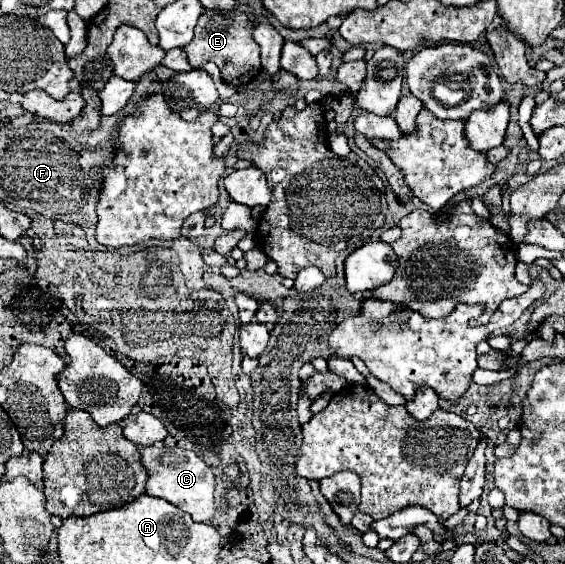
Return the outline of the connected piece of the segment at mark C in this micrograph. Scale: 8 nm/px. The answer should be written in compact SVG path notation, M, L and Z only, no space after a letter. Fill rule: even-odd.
M160 446L140 448L140 454L142 454L142 464L150 474L146 484L146 492L150 496L158 496L172 502L180 510L188 512L196 522L212 522L216 514L214 474L204 464L202 458L198 458L190 450L174 450L174 448L160 448Z

